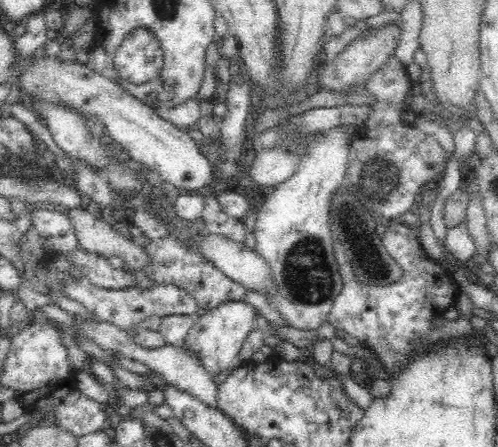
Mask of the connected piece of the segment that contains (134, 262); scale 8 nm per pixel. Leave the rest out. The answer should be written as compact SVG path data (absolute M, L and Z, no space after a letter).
M67 208L62 214L70 218L82 250L108 259L113 256L120 257L131 270L144 270L148 265L149 256L143 247L135 245L108 222L96 218L85 208Z

